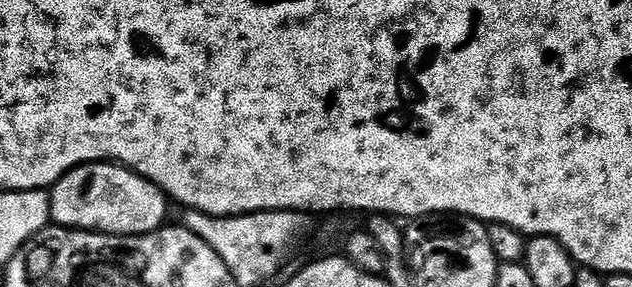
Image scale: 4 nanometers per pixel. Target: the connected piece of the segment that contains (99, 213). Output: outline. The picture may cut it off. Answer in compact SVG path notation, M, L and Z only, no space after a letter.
M92 163L71 169L50 190L51 221L76 231L137 237L164 228L169 198L159 186L114 163Z

